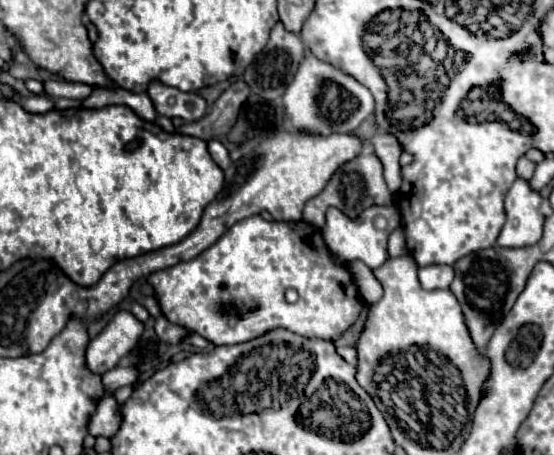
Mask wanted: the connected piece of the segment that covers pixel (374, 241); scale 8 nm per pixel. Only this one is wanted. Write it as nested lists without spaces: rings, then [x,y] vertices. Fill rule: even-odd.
[[[371,206],[367,210],[363,210],[357,218],[347,218],[341,210],[337,208],[329,208],[327,210],[327,222],[325,226],[321,228],[323,232],[323,238],[329,246],[329,250],[333,252],[333,256],[339,260],[339,262],[353,262],[353,260],[361,260],[365,262],[369,268],[379,268],[389,256],[387,256],[387,238],[389,234],[401,226],[401,216],[399,216],[399,210],[393,206]],[[375,214],[383,214],[387,216],[387,230],[377,230],[373,226],[373,216]]]

